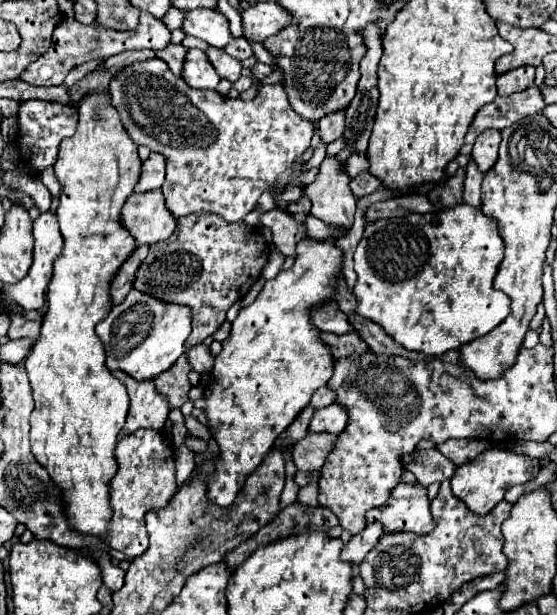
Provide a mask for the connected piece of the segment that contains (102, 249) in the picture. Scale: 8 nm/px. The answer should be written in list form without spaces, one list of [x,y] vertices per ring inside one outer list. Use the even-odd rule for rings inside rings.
[[[92,93],[80,101],[78,107],[78,129],[70,139],[62,139],[58,149],[58,161],[54,165],[56,177],[62,183],[64,191],[60,195],[60,203],[56,209],[56,217],[60,223],[60,233],[64,237],[62,255],[54,261],[54,275],[48,285],[46,299],[50,299],[50,307],[46,309],[40,339],[32,347],[26,357],[26,373],[34,391],[34,411],[30,417],[30,445],[36,461],[48,471],[50,479],[54,479],[56,487],[62,491],[62,509],[68,517],[68,527],[82,535],[92,535],[100,539],[108,539],[108,523],[112,515],[110,507],[110,479],[114,479],[116,465],[116,435],[122,429],[128,413],[128,393],[126,387],[112,377],[108,367],[104,365],[104,349],[102,341],[94,333],[98,319],[104,319],[112,309],[112,301],[108,297],[110,279],[120,269],[120,265],[130,257],[136,243],[128,235],[128,231],[120,225],[120,209],[126,199],[132,195],[134,185],[140,177],[140,159],[138,145],[130,141],[126,129],[120,123],[118,113],[110,103],[108,93]]]

